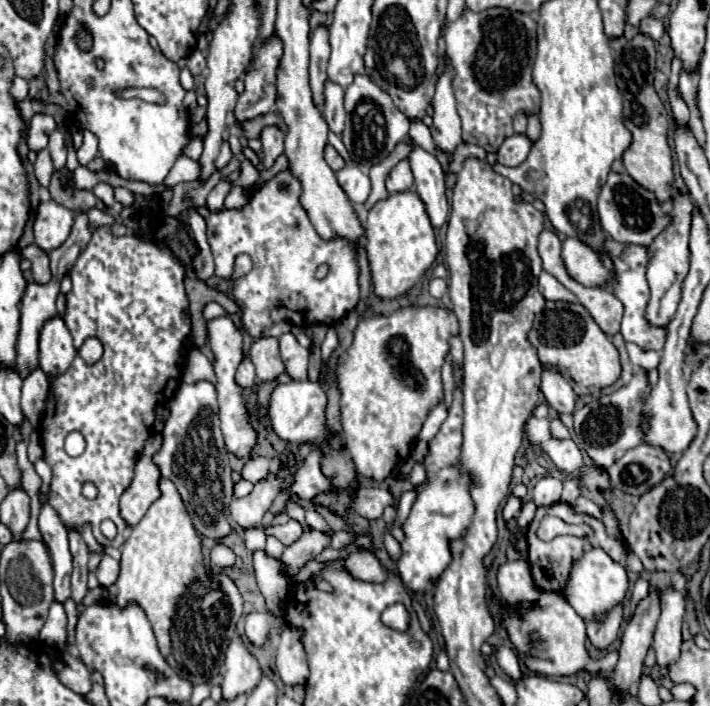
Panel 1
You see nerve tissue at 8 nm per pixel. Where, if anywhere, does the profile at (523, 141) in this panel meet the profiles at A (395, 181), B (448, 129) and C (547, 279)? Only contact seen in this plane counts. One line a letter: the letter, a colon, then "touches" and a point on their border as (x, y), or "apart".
A: apart
B: apart
C: apart

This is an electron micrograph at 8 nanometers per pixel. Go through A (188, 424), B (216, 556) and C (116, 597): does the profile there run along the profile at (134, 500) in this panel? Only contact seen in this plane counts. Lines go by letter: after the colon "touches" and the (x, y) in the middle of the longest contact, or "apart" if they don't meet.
A: touches (158, 466)
B: apart
C: touches (151, 504)

